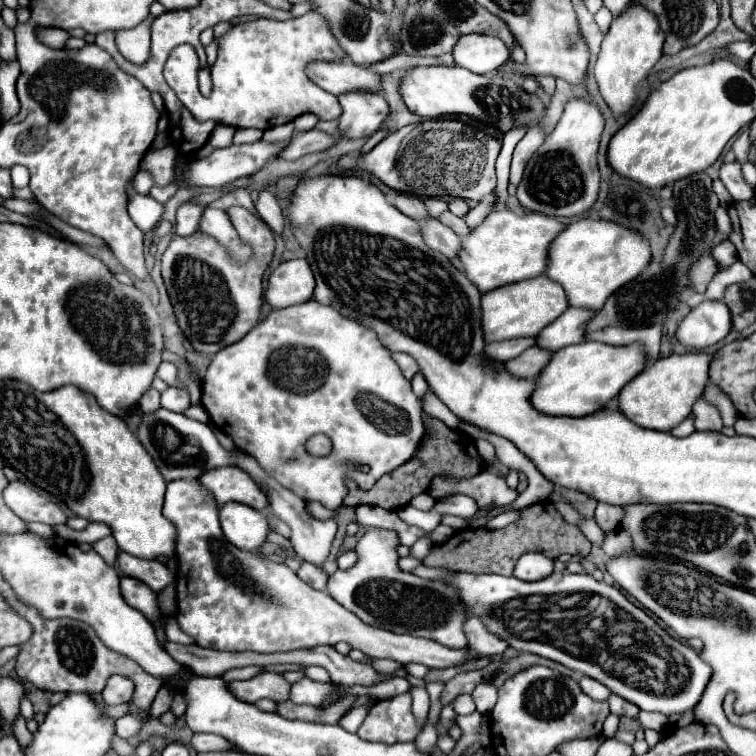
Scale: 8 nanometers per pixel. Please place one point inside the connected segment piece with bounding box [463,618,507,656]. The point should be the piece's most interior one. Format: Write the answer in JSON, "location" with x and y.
{"location":[483,642]}

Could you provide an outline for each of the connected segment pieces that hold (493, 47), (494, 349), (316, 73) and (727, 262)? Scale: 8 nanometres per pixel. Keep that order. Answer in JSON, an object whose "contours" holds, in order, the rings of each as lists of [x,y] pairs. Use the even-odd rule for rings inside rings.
{"contours":[[[[485,34],[461,36],[453,48],[455,64],[475,74],[491,74],[509,60],[509,50],[503,40]]],[[[513,338],[513,340],[503,340],[503,342],[491,342],[485,350],[485,356],[489,356],[491,360],[499,360],[499,362],[507,362],[513,360],[515,356],[519,356],[521,352],[525,352],[527,348],[535,346],[537,338]]],[[[311,62],[307,76],[323,90],[339,96],[345,92],[381,92],[381,76],[353,62]]],[[[729,240],[719,242],[719,244],[713,248],[713,256],[715,256],[715,260],[717,260],[723,268],[731,266],[733,262],[737,262],[737,250],[735,250],[735,246],[733,246]]]]}

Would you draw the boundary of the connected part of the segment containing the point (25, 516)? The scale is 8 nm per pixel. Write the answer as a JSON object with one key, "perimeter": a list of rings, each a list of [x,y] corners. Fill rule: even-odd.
{"perimeter":[[[12,481],[3,492],[5,504],[25,522],[43,522],[59,526],[67,522],[60,504],[27,481]]]}

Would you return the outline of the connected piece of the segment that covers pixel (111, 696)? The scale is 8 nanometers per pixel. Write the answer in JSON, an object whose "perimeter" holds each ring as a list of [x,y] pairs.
{"perimeter":[[[111,676],[107,680],[107,686],[103,690],[103,700],[105,704],[109,706],[115,706],[115,704],[123,704],[123,702],[131,702],[131,696],[133,696],[133,682],[127,680],[125,676]]]}

